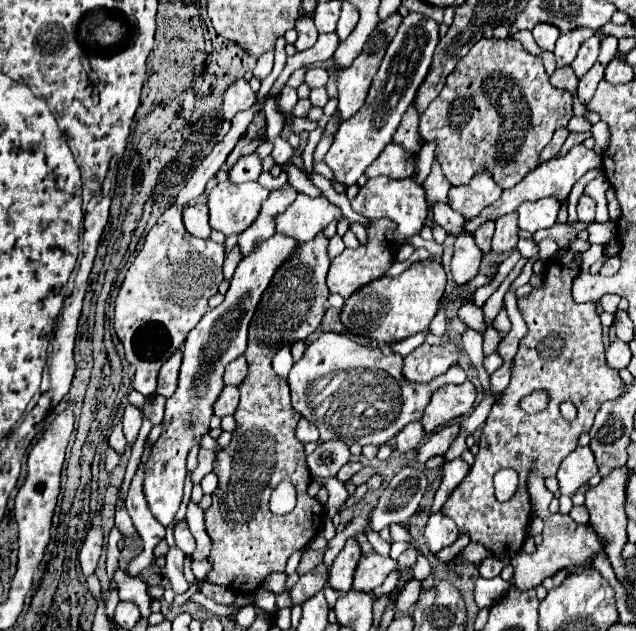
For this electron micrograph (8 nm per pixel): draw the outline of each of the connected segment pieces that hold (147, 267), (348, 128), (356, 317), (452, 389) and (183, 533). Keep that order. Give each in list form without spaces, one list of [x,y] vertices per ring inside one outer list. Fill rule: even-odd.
[[[263,104],[253,106],[245,112],[239,112],[231,120],[231,130],[227,136],[211,150],[211,154],[201,162],[201,166],[193,172],[185,188],[179,192],[173,206],[169,206],[157,220],[157,224],[147,232],[145,244],[137,254],[135,262],[127,270],[123,286],[115,300],[113,312],[113,328],[125,346],[125,356],[129,364],[135,366],[133,388],[143,396],[155,394],[157,372],[163,362],[185,342],[185,336],[195,328],[195,324],[209,310],[207,300],[217,294],[219,284],[223,282],[223,260],[225,248],[215,244],[213,240],[201,240],[197,236],[189,236],[183,226],[183,206],[193,202],[195,196],[205,192],[205,184],[219,172],[231,154],[233,146],[257,114]]]
[[[403,18],[403,28],[399,26],[395,38],[391,40],[387,54],[375,74],[369,94],[361,110],[349,120],[341,122],[335,142],[325,154],[325,164],[335,172],[335,180],[347,186],[355,184],[365,168],[383,152],[387,144],[393,142],[393,134],[397,132],[403,114],[413,104],[413,96],[417,96],[417,88],[423,84],[429,74],[429,64],[439,40],[439,24],[435,20],[409,20]]]
[[[439,258],[413,262],[401,276],[397,278],[381,276],[365,284],[355,294],[351,294],[341,310],[341,322],[347,326],[351,334],[369,336],[381,346],[425,332],[429,328],[431,318],[439,310],[445,292],[445,282],[447,276]]]
[[[465,382],[461,386],[455,386],[455,384],[441,386],[439,390],[433,392],[431,402],[427,404],[423,412],[423,418],[421,418],[423,430],[431,434],[437,426],[443,426],[451,422],[453,418],[459,418],[471,412],[475,404],[475,396],[477,392],[471,382]]]
[[[181,520],[173,528],[174,540],[176,546],[185,554],[192,555],[196,549],[195,538],[187,526],[187,520]]]

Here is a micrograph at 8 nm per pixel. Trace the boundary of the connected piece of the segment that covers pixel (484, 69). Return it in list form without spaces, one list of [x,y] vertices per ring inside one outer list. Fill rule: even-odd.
[[[481,38],[463,56],[455,70],[447,76],[441,94],[421,114],[419,136],[425,142],[435,142],[435,160],[441,164],[445,178],[453,184],[467,184],[475,172],[491,172],[501,188],[513,188],[527,172],[539,166],[539,152],[549,144],[553,132],[573,116],[573,96],[567,90],[551,86],[541,58],[523,50],[521,42],[513,38],[495,40]]]

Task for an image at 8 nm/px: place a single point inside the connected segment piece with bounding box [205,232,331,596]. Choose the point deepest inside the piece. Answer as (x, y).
(250, 542)

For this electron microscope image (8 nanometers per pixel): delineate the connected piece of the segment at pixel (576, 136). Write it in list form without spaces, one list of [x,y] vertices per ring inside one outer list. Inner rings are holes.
[[[569,132],[569,136],[567,136],[567,140],[565,140],[565,144],[561,146],[561,150],[559,150],[559,154],[557,156],[565,156],[575,144],[579,144],[579,142],[583,142],[585,138],[589,138],[591,136],[591,132]]]

